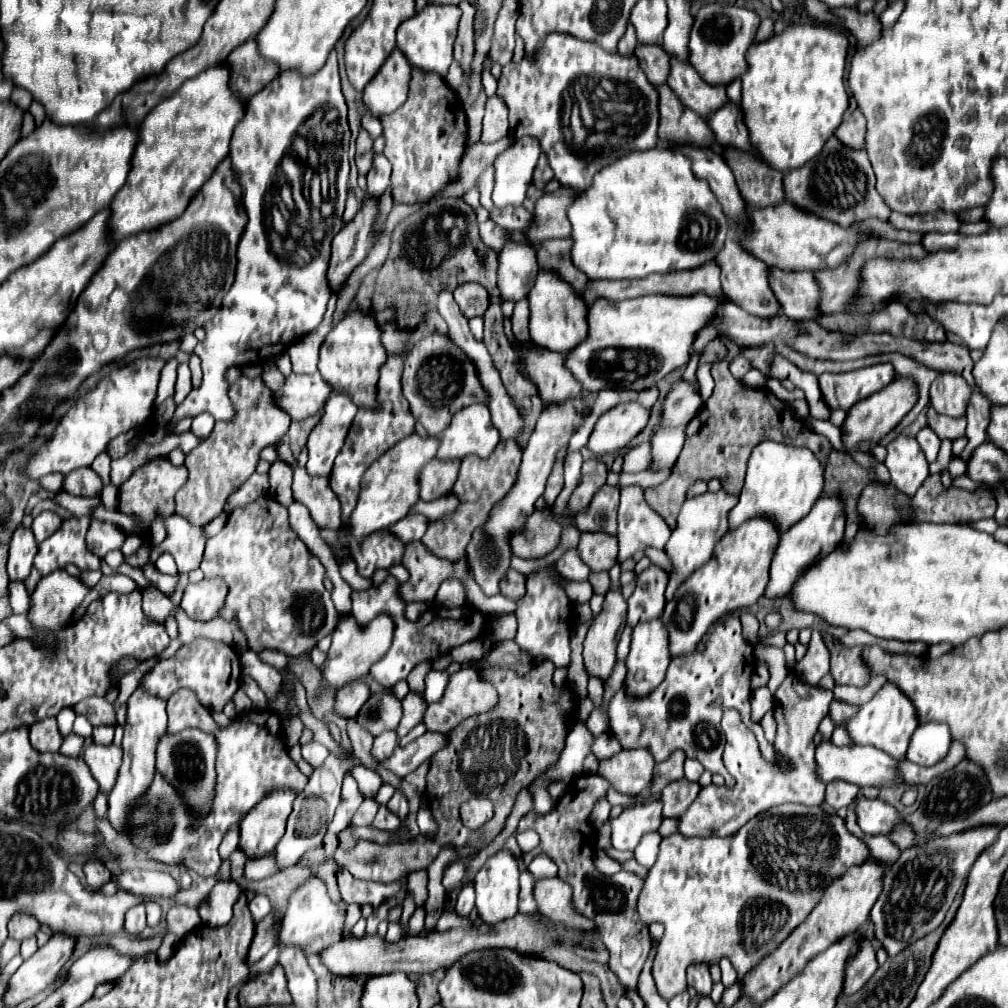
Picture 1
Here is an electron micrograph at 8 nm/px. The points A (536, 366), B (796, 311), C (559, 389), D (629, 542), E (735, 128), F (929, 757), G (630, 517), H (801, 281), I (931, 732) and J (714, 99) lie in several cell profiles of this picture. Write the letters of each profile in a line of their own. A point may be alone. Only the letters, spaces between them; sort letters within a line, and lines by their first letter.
A C
B H
D G
E
F I
J

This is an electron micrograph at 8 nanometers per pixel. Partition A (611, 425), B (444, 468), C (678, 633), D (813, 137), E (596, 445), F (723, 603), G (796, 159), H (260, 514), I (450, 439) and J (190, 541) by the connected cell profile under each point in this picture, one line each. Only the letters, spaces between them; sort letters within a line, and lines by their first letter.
A E
B
C F
D G
H
I
J

